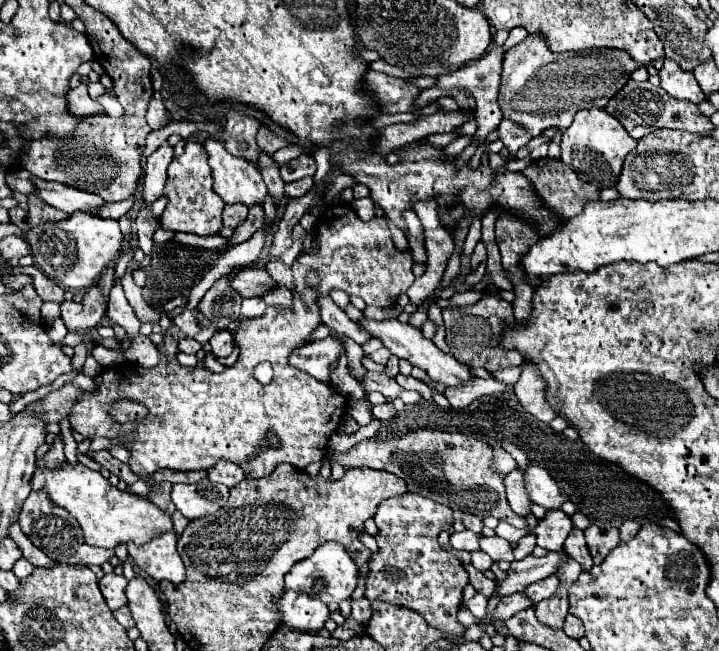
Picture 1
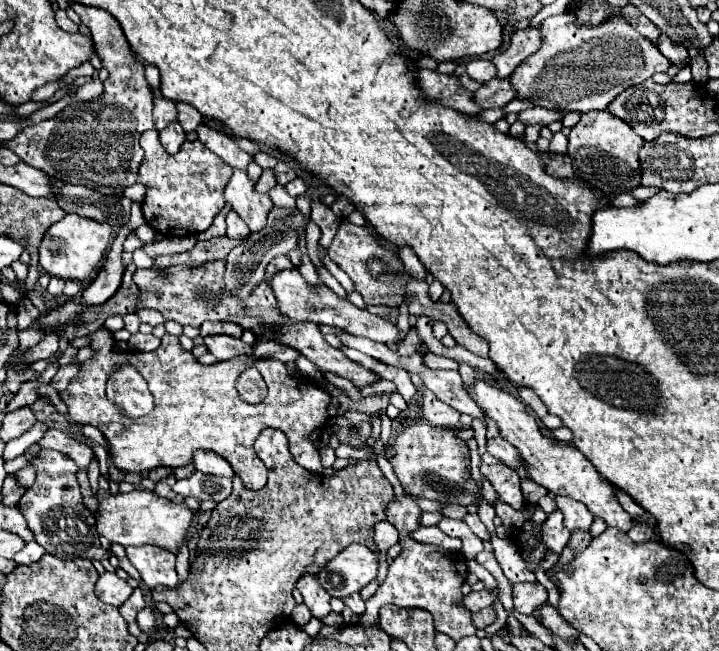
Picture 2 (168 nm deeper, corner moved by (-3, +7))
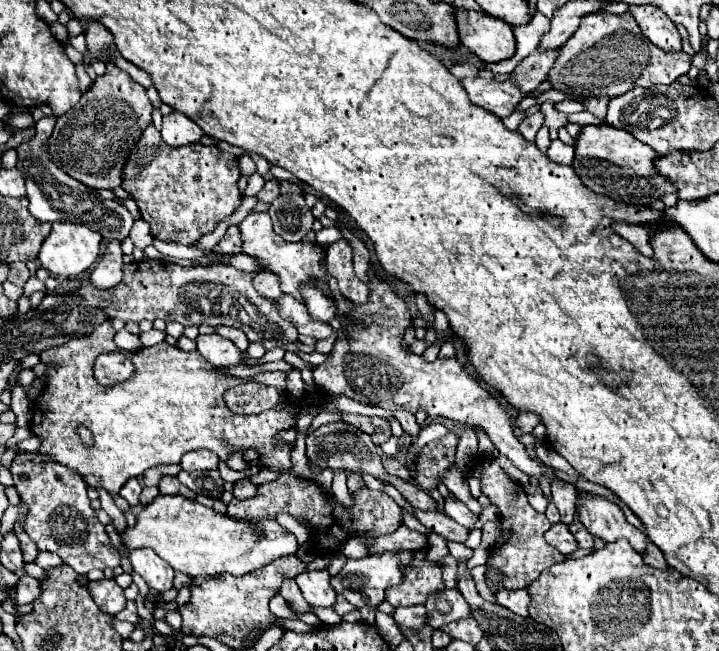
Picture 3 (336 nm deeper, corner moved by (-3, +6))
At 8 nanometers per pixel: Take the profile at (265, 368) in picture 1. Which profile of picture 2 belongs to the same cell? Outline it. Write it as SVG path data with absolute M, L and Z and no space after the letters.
M246 369L236 381L236 389L238 389L240 397L246 399L246 403L252 403L252 405L262 403L264 397L266 397L266 391L268 391L258 369Z

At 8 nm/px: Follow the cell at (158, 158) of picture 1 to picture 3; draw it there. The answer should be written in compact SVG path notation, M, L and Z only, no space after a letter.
M172 112L164 116L164 126L162 126L162 140L170 146L186 146L194 144L204 136L204 132L194 124L186 114Z

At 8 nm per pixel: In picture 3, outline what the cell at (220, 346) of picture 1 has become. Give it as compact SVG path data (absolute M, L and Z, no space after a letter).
M210 334L210 336L198 336L196 338L198 344L198 352L212 364L212 366L234 366L234 364L242 364L244 360L244 352L240 352L236 348L236 344L232 344L230 340L218 336L218 334Z

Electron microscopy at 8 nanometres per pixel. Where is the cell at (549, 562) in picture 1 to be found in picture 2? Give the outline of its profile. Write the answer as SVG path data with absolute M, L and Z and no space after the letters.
M482 589L482 591L472 591L472 593L468 593L468 595L462 599L462 603L464 603L464 607L468 607L468 611L476 613L476 611L480 611L480 609L484 609L484 607L490 607L492 601L496 599L496 595L498 595L498 591L494 591L494 593L488 593L486 589Z

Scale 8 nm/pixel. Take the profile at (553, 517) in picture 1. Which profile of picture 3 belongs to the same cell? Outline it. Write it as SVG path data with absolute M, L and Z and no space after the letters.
M562 522L554 524L554 526L546 532L544 538L546 538L546 542L548 542L550 546L554 546L556 550L560 550L562 554L572 554L572 552L578 548L574 536L572 536L570 530L568 530L568 526L562 524Z

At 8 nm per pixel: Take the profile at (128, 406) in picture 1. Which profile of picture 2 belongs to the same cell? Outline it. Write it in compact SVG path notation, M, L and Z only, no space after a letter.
M120 365L106 381L106 395L122 407L128 417L142 417L152 411L154 397L146 387L144 377L132 365Z

